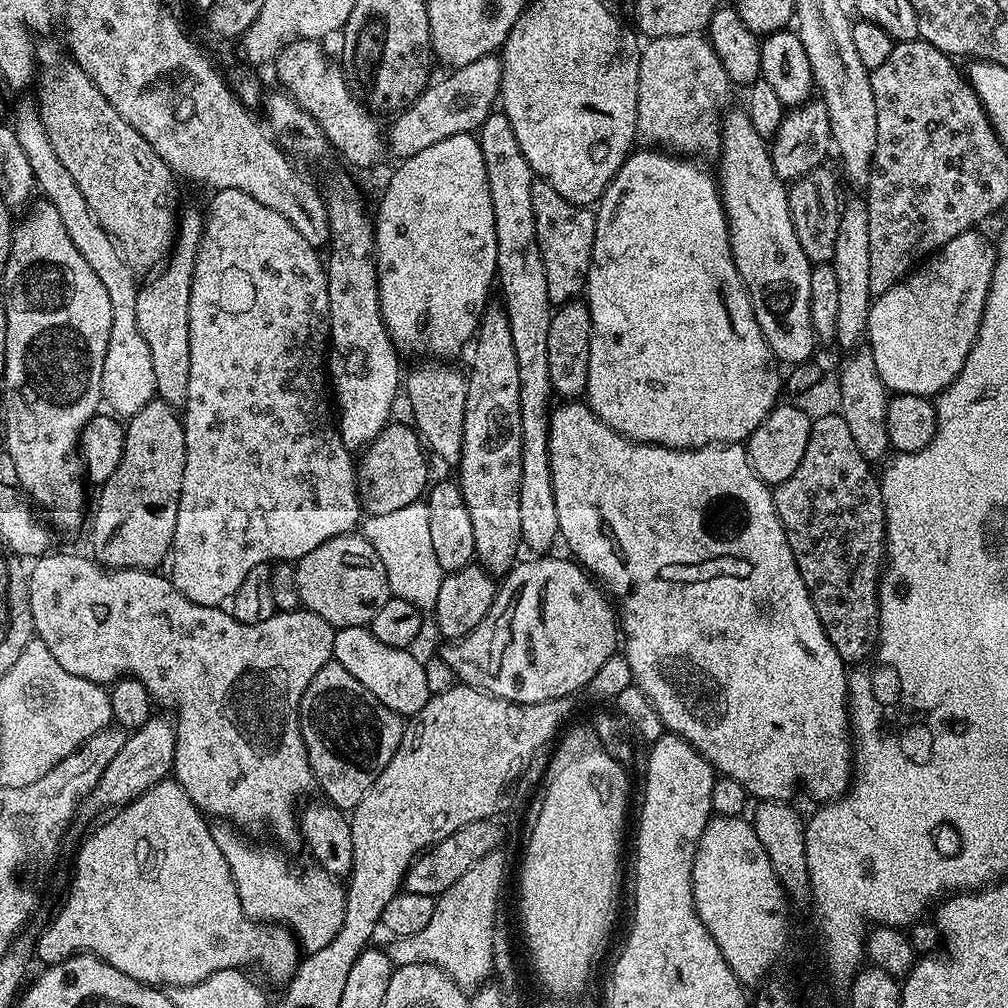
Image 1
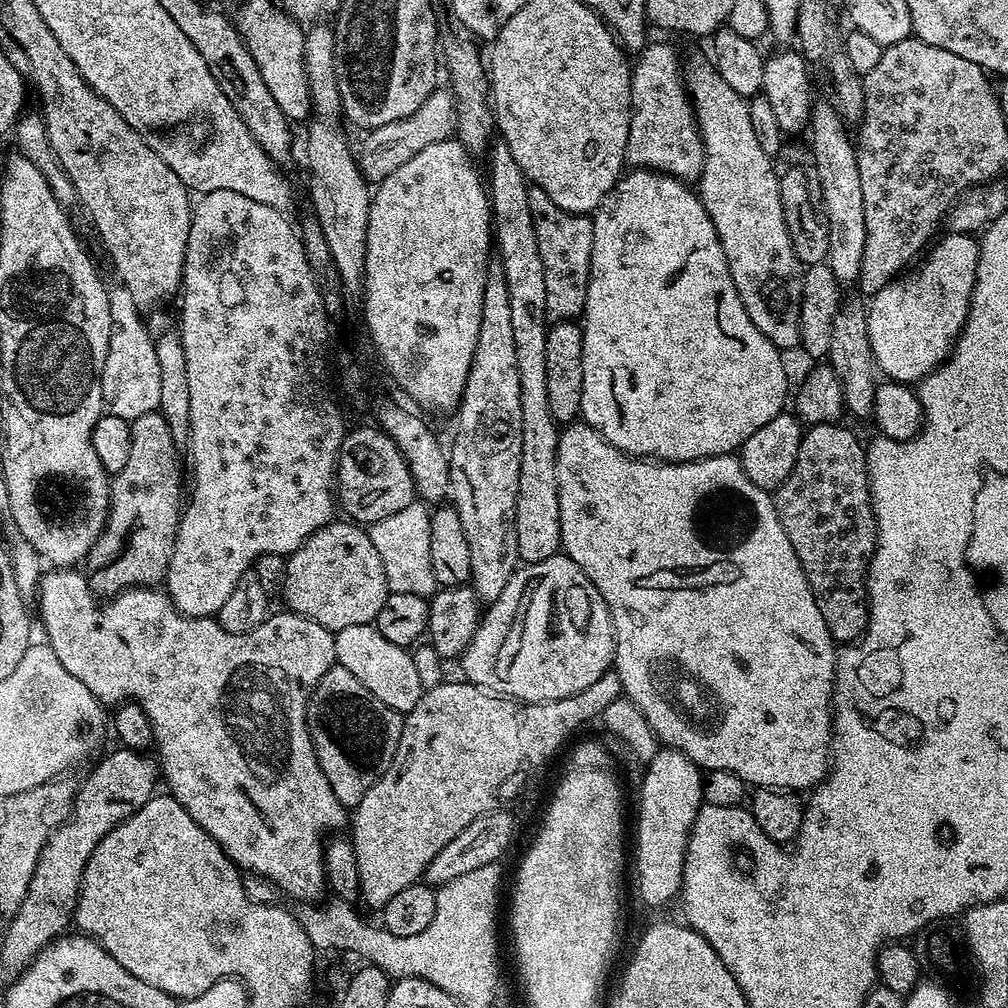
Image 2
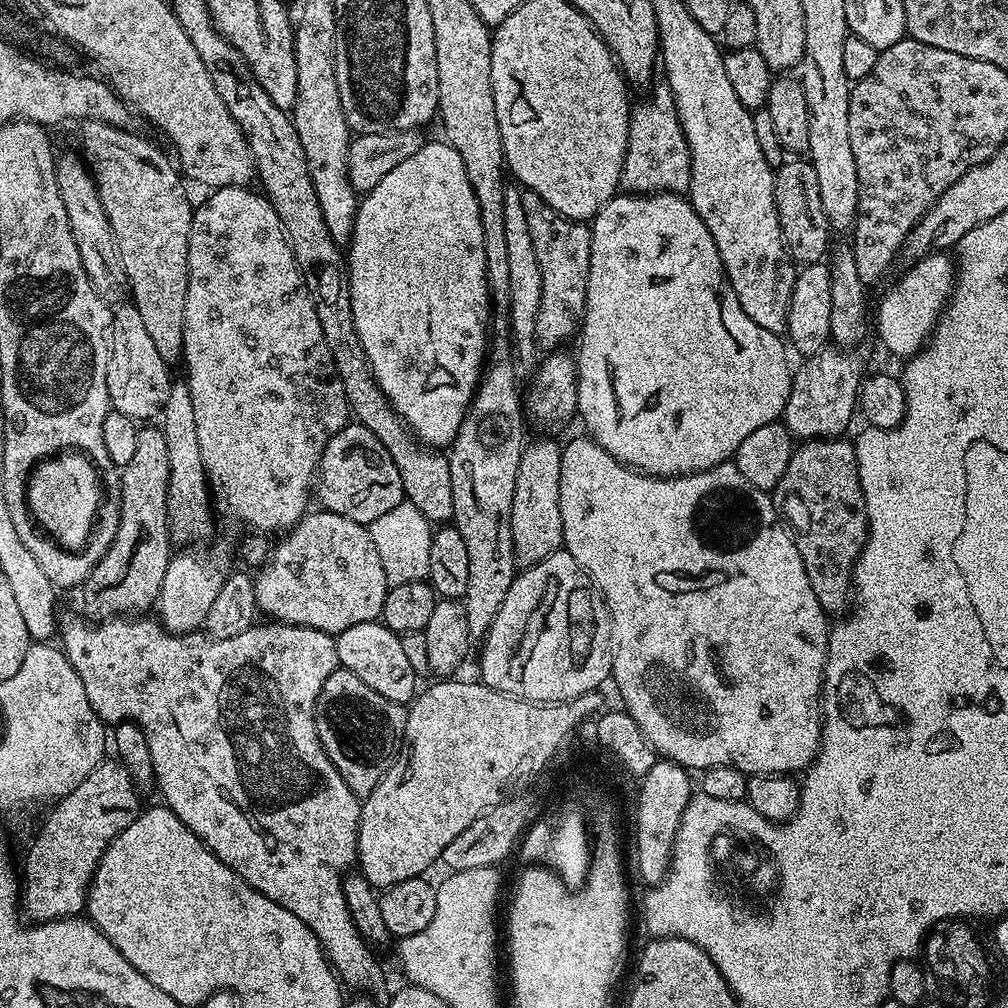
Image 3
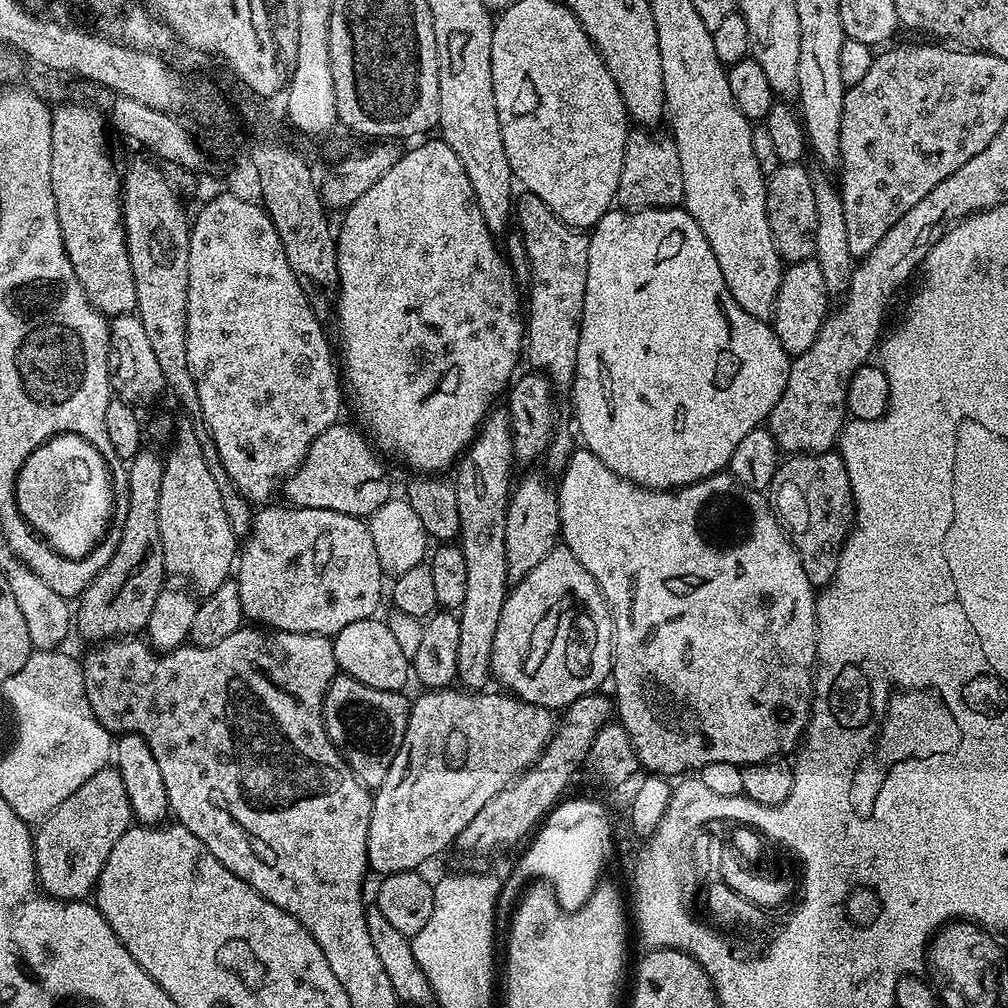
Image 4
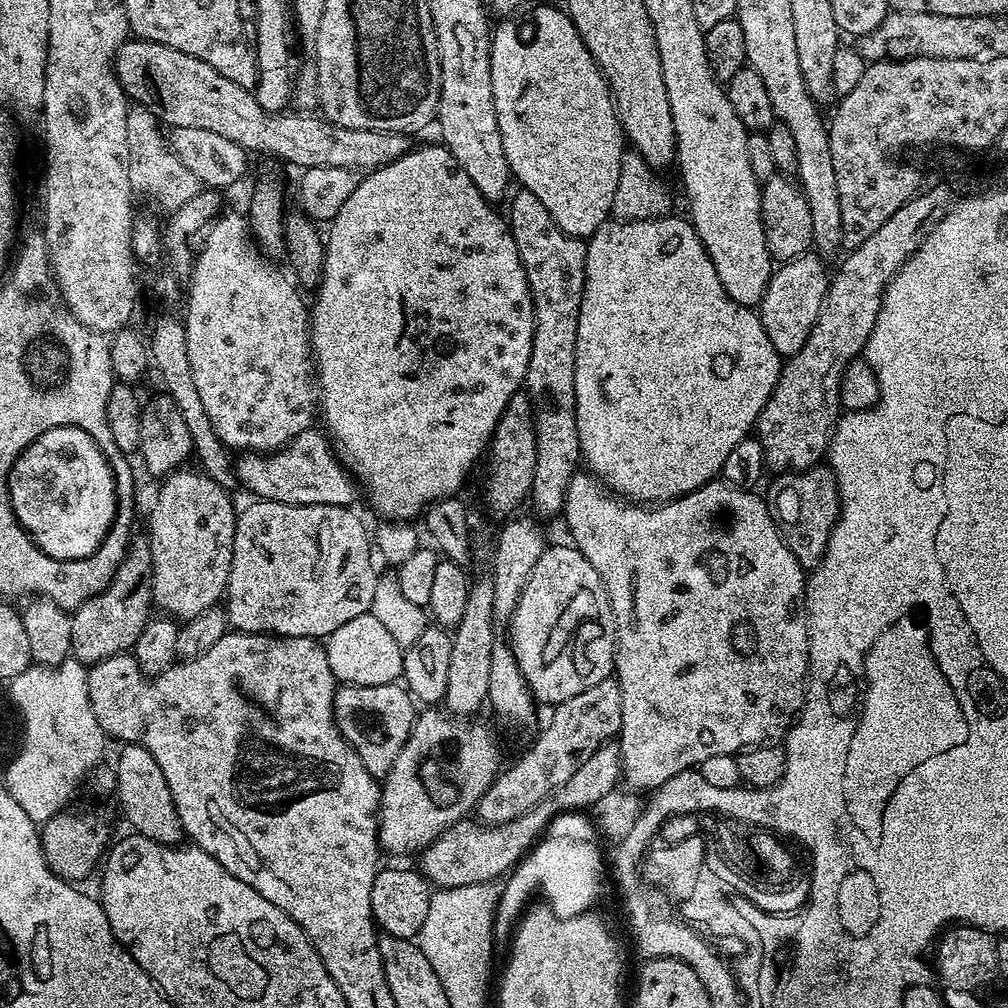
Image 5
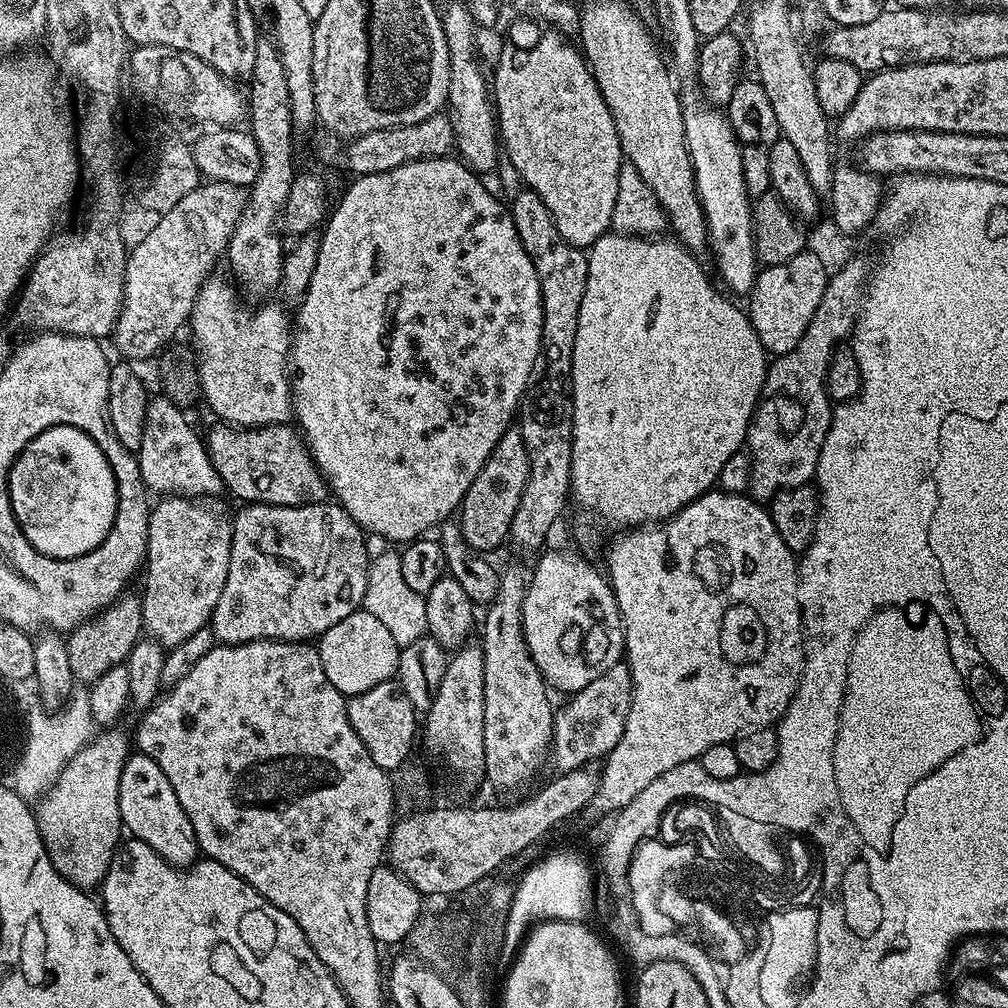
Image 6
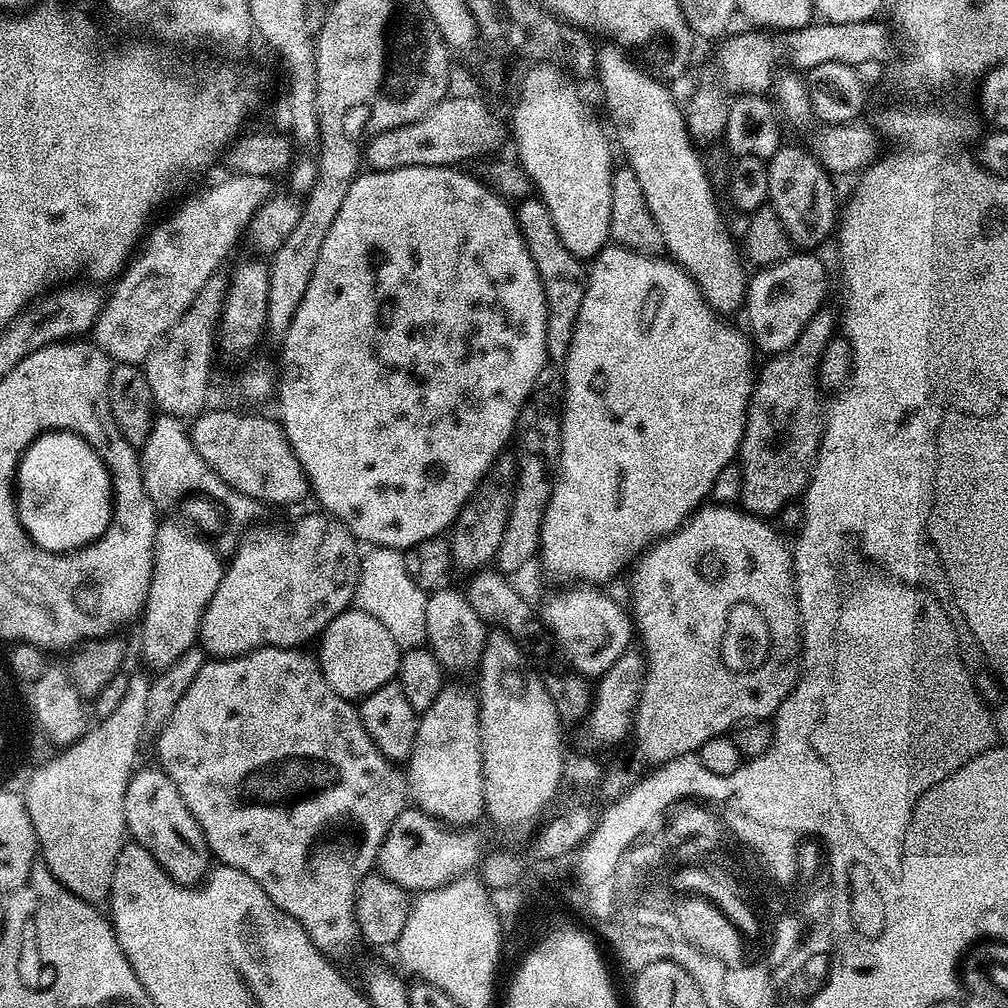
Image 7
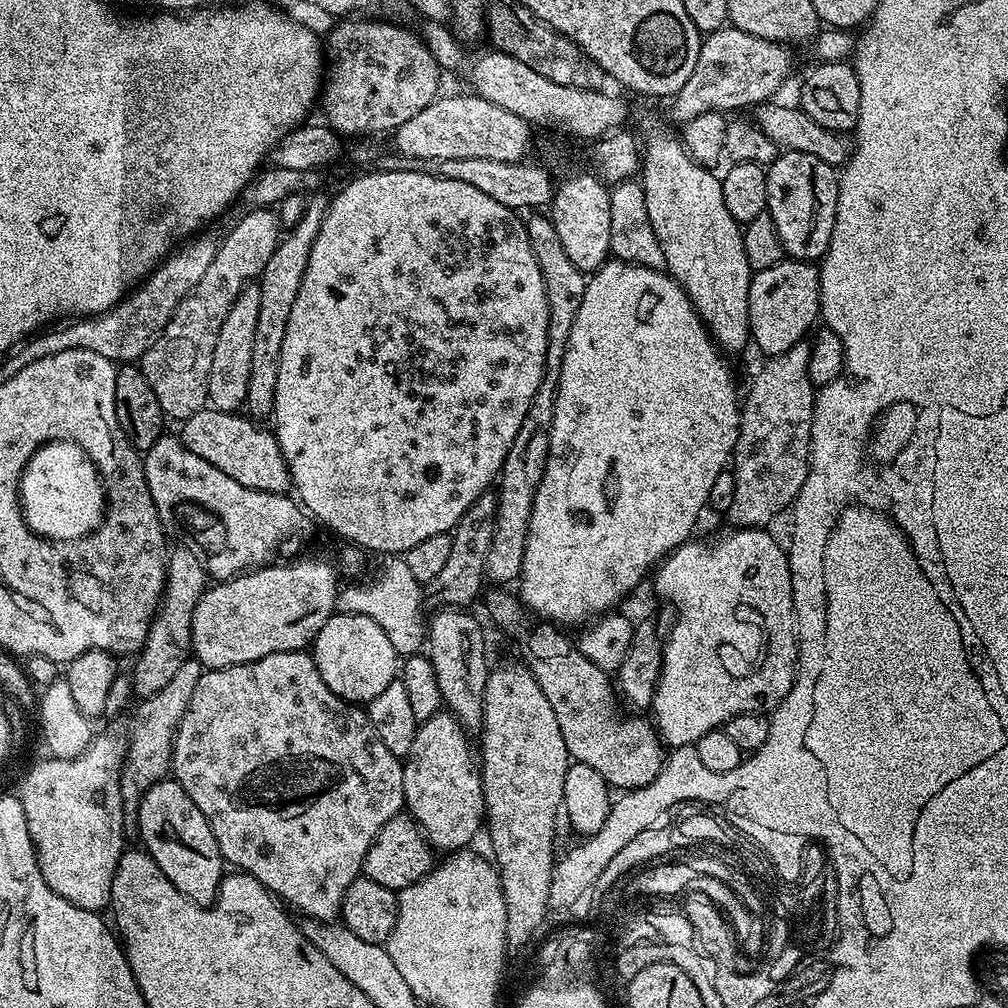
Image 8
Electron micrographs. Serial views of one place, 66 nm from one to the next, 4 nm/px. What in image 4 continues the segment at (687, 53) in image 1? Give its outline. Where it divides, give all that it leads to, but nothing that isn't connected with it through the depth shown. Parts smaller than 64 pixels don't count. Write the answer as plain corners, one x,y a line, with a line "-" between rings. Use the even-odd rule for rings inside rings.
632,130
626,138
622,158
622,178
618,178
616,200
625,209
678,208
684,202
682,162
678,162
678,146
671,135
655,136
652,130

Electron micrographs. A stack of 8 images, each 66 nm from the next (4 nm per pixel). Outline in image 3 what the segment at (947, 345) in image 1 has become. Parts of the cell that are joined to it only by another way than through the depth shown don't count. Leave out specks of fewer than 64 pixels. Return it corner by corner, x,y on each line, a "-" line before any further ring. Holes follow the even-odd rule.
943,251
934,252
931,256
923,256
921,260
915,261
915,263
913,263
909,268
912,269
910,269
909,272
906,273
905,276
897,282
897,284
892,284
889,286
888,293
886,293
885,296
882,297
880,300
880,305
878,305
877,308
874,308
874,316
876,312
876,332
878,335
880,335
881,342
884,343
885,346
888,347
894,355
904,356
903,358
911,358
915,356
920,348
924,346
928,337
931,336
932,330
933,328
935,328
937,320
939,320
940,318
940,313
943,312
945,304
947,304
948,301
952,298
952,289
955,285
956,274
958,271
954,263
953,257
951,255
945,254

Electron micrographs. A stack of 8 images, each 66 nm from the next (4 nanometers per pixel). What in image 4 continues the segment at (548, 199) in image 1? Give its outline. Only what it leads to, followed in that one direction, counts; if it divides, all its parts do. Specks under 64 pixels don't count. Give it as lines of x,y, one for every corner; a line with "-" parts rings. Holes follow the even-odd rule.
521,191
514,200
514,216
520,225
518,231
526,246
528,274
532,290
526,296
526,360
537,372
543,372
552,382
553,389
571,389
576,379
578,362
578,338
582,334
582,306
586,302
586,266
588,265
589,233
571,228
552,213
550,206
538,198
538,194

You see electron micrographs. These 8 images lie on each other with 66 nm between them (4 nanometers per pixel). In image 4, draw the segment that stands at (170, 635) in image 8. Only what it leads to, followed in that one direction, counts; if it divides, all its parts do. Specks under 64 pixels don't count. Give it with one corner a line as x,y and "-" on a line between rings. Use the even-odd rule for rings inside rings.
183,419
175,421
172,449
163,457
162,486
158,490
158,534
162,538
165,573
185,580
180,582
203,598
214,594
233,575
238,560
238,534
226,516
217,483
202,458
193,421

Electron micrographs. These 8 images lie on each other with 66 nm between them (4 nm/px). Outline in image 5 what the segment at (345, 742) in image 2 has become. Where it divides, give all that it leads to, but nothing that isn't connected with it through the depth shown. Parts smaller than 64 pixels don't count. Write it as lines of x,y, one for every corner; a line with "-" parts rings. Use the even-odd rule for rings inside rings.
400,682
382,686
345,684
337,687
332,709
338,730
362,758
362,766
374,777
387,777
416,724
418,704
412,693

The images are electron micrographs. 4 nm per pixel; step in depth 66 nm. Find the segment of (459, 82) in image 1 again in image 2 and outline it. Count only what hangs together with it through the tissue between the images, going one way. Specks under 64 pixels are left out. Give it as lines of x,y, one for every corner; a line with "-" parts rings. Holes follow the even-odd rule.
437,90
410,114
410,118
398,118
394,122
386,122
386,126
378,126
367,133
368,136
358,144
358,163
360,172
369,185
375,186
384,181
398,166
403,166
414,158
426,146
434,146
434,142
449,139
456,130
456,101
448,90

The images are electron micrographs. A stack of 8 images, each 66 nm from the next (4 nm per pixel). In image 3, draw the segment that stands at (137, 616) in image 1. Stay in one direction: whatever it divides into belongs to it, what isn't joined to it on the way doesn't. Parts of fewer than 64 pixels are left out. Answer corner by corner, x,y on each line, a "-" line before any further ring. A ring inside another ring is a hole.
83,615
64,616
58,620
58,640
62,645
62,651
70,662
70,666
77,671
82,680
83,689
90,700
90,706
97,712
97,716
105,725
115,726
125,722
136,724
146,734
146,742
150,742
150,758
152,759
152,775
155,787
160,787
164,795
163,803
205,846
220,859
223,864
230,866
244,881
256,892
260,892
266,898
278,902
294,918
302,918
306,926
318,938
318,942
324,948
324,955
328,957
337,977
352,990
363,990
373,994
384,984
384,972
376,961
376,956
363,936
354,926
350,916
350,910
346,904
346,894
342,892
342,882
350,869
357,863
356,847
358,846
358,826
360,825
361,797
356,796
346,786
342,774
330,762
322,742
318,738
316,729
316,703
318,694
322,694
322,686
330,674
340,667
338,650
336,649
336,636
330,632
314,630
297,624
281,624
279,622
257,623
247,628
242,634
234,634
234,638
222,638
215,640
213,636
203,631
174,633
165,630
159,619
144,620
148,618
113,618
93,622

